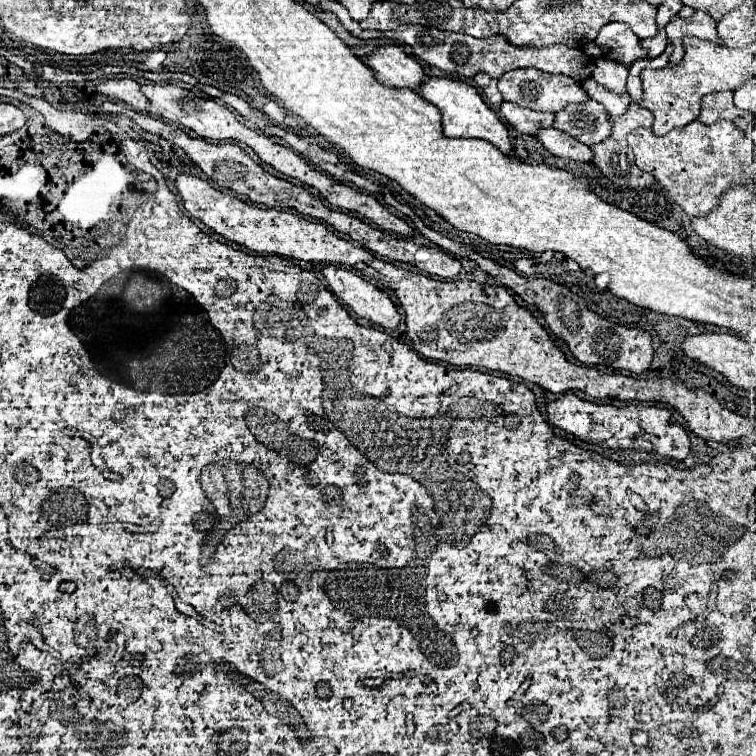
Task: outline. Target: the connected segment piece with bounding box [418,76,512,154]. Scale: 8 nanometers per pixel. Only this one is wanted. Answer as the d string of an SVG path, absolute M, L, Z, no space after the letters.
M438 76L438 78L424 78L418 88L418 94L442 112L442 126L444 126L444 134L448 138L482 138L482 140L492 142L504 154L512 152L506 126L500 122L496 112L484 104L484 100L480 98L478 90L474 86L470 86L462 80Z

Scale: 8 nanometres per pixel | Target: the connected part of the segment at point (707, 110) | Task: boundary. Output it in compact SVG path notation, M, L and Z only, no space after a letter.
M732 92L704 96L702 112L698 118L704 124L714 124L716 120L736 120L736 106L732 102Z

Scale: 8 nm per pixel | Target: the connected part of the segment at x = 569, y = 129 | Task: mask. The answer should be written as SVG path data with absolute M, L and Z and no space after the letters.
M586 100L582 104L568 104L556 114L554 128L572 134L586 146L594 146L610 136L610 116L600 102Z

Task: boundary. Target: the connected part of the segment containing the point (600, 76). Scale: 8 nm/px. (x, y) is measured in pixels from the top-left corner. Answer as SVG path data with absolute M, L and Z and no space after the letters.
M598 58L592 78L598 84L606 86L608 90L612 90L616 94L624 94L626 92L628 68L624 64L620 64L620 62L614 62L614 60L608 60L608 58Z

